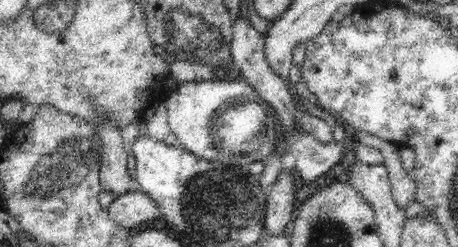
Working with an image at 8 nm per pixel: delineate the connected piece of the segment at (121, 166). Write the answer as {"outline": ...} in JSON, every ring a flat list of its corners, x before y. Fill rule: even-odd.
{"outline":[[107,121,96,125,96,134,101,139,100,186,116,197,138,190,134,172,127,167,129,153,123,148,122,131,115,123]]}

